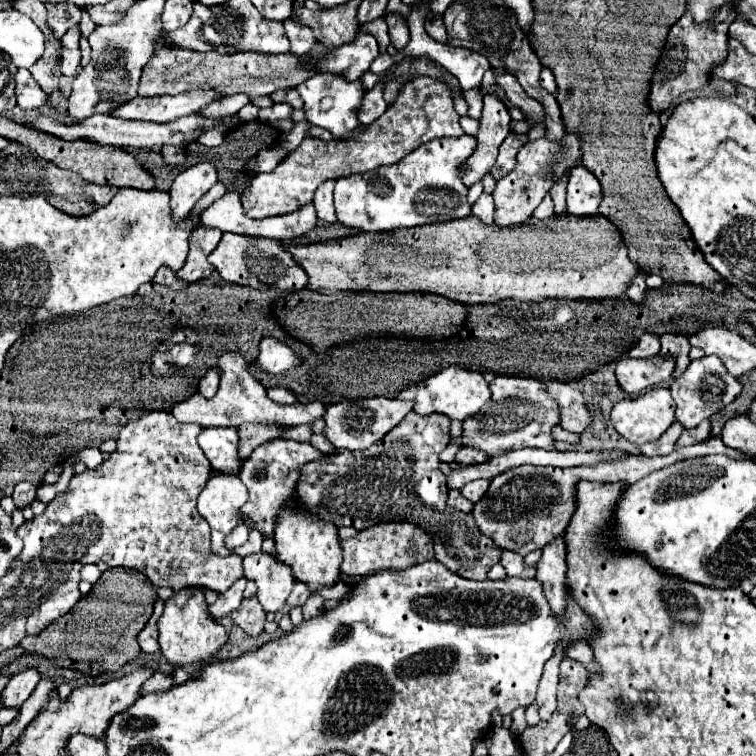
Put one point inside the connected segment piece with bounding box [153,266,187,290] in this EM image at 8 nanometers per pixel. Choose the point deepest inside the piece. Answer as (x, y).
(165, 275)

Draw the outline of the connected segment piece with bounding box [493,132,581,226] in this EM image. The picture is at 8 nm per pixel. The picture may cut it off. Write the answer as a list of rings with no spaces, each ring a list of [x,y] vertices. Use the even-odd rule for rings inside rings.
[[[567,132],[563,142],[549,142],[547,138],[539,138],[539,140],[525,144],[517,154],[517,166],[513,168],[513,172],[509,172],[497,182],[497,188],[493,192],[495,206],[497,206],[495,222],[499,226],[513,226],[513,224],[527,222],[533,210],[543,200],[543,196],[549,192],[551,184],[559,176],[563,176],[567,168],[577,166],[579,162],[581,162],[581,148],[573,132]]]

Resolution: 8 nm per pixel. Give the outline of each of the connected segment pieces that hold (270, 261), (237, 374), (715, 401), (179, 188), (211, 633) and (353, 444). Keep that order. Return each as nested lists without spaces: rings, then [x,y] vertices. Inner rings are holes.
[[[225,232],[217,248],[209,254],[209,262],[221,274],[225,282],[251,286],[251,288],[279,288],[279,290],[301,290],[307,286],[307,272],[293,260],[291,252],[281,240],[255,238],[235,232]]]
[[[227,352],[219,358],[221,374],[221,386],[219,392],[211,399],[205,399],[200,393],[195,393],[191,398],[175,404],[171,412],[179,422],[195,422],[203,428],[207,426],[221,426],[221,428],[237,428],[245,422],[267,422],[267,424],[283,424],[283,426],[299,426],[299,424],[311,424],[317,418],[325,416],[323,402],[309,402],[309,404],[297,404],[297,406],[285,406],[277,408],[275,402],[267,398],[265,388],[247,372],[247,360],[237,352]]]
[[[703,356],[699,360],[693,360],[687,368],[687,372],[675,380],[675,384],[671,386],[671,394],[673,400],[677,404],[677,420],[685,426],[685,428],[695,428],[701,420],[711,418],[715,412],[723,410],[727,404],[731,404],[737,394],[741,392],[741,384],[735,376],[731,376],[727,372],[727,368],[723,366],[723,362],[717,356]]]
[[[201,162],[195,164],[187,170],[183,170],[169,194],[171,194],[171,212],[173,220],[183,220],[191,208],[197,204],[197,200],[217,182],[217,168],[211,162]]]
[[[185,586],[181,590],[173,590],[173,596],[165,600],[165,612],[157,620],[157,626],[163,656],[175,666],[195,666],[193,674],[199,674],[199,668],[227,642],[227,630],[209,614],[205,588]]]
[[[359,398],[359,400],[343,400],[339,404],[327,406],[325,416],[325,436],[337,448],[347,450],[367,450],[371,444],[381,440],[389,430],[393,430],[409,412],[413,404],[399,398]]]

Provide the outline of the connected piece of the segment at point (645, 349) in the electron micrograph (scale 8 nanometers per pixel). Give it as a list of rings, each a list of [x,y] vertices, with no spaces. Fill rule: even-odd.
[[[643,334],[637,342],[637,346],[631,348],[629,356],[631,358],[649,358],[649,356],[655,356],[659,354],[661,350],[661,342],[659,342],[659,336],[655,334]]]

